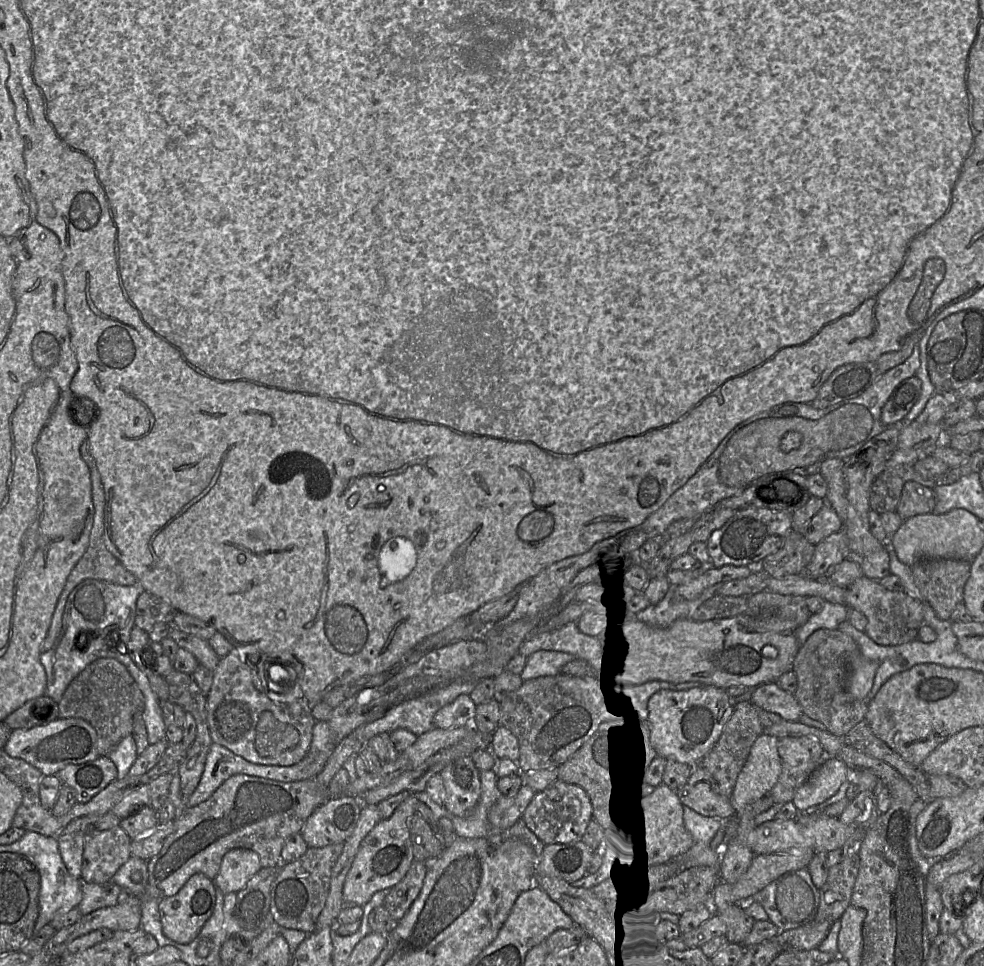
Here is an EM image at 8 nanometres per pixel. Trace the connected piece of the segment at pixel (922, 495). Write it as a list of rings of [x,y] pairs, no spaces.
[[[909,481],[903,487],[896,511],[902,520],[905,521],[917,515],[932,513],[934,507],[934,490]]]

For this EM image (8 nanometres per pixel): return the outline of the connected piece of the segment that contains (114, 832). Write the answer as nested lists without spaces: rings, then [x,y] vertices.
[[[119,826],[85,837],[80,880],[107,884],[131,857],[130,836]]]

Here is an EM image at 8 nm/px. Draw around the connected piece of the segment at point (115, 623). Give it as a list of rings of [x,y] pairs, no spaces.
[[[97,579],[80,582],[67,598],[62,628],[54,647],[50,651],[41,652],[40,660],[47,678],[45,695],[58,703],[70,682],[91,662],[100,657],[116,658],[127,668],[145,697],[143,719],[148,743],[155,744],[166,738],[160,699],[152,690],[147,676],[127,651],[130,633],[135,626],[136,602],[140,592],[138,584],[127,586]]]

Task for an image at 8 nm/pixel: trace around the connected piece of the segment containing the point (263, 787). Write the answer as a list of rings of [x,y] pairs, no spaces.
[[[236,774],[225,780],[215,792],[204,802],[194,807],[186,807],[173,821],[174,831],[170,834],[163,844],[160,852],[147,860],[148,881],[147,881],[147,895],[149,897],[162,899],[167,896],[176,894],[194,874],[201,873],[214,880],[220,870],[222,859],[224,855],[232,849],[244,848],[256,852],[260,858],[262,868],[282,867],[285,863],[282,860],[282,849],[287,839],[296,833],[300,833],[305,822],[311,814],[330,797],[327,792],[327,787],[321,786],[315,778],[309,778],[296,782],[280,782],[263,777],[249,776],[245,774]]]

